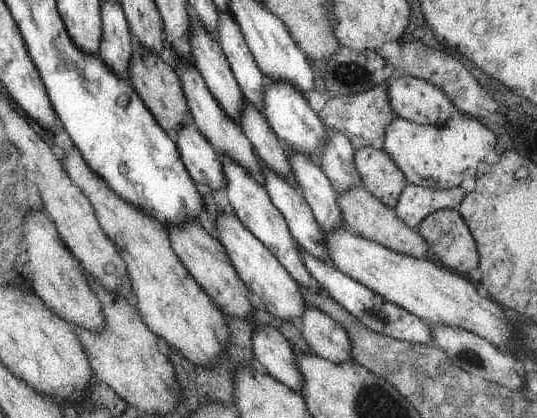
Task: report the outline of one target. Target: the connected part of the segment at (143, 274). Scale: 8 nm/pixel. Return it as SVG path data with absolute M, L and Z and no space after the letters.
M78 149L66 150L60 161L70 180L81 190L81 193L89 200L95 212L99 227L104 236L116 247L117 253L123 260L127 277L131 284L131 300L141 319L158 338L163 338L172 348L180 351L180 354L203 367L213 367L219 359L221 352L227 345L229 330L219 308L209 299L209 296L196 284L190 273L183 267L176 254L173 253L169 236L165 226L158 224L148 215L143 215L138 209L126 204L114 194L106 183L88 168Z

